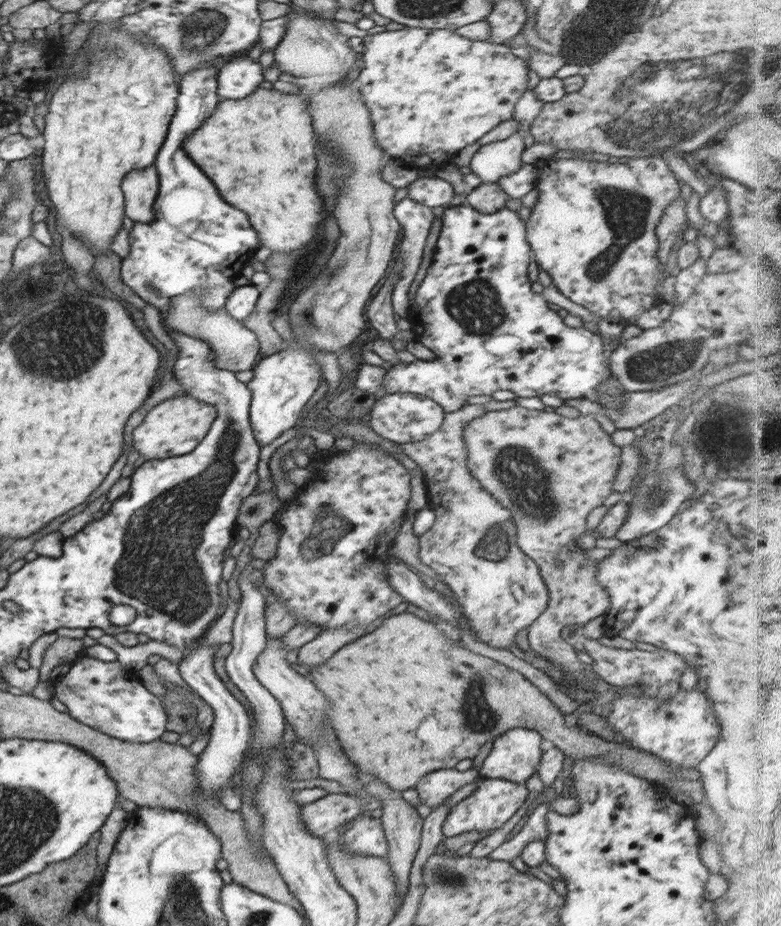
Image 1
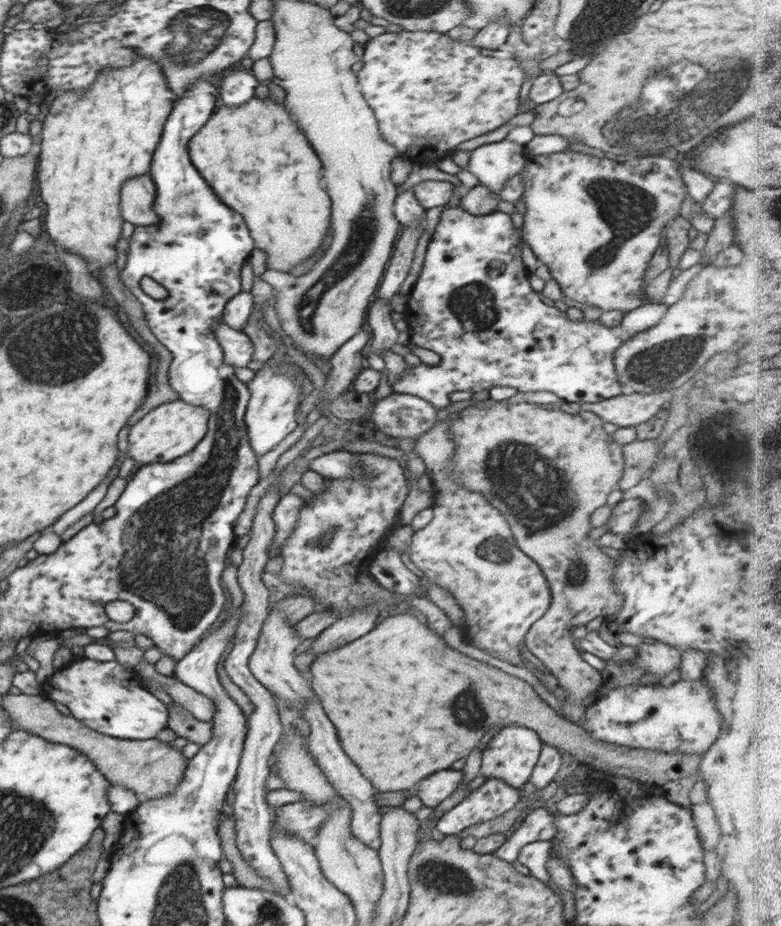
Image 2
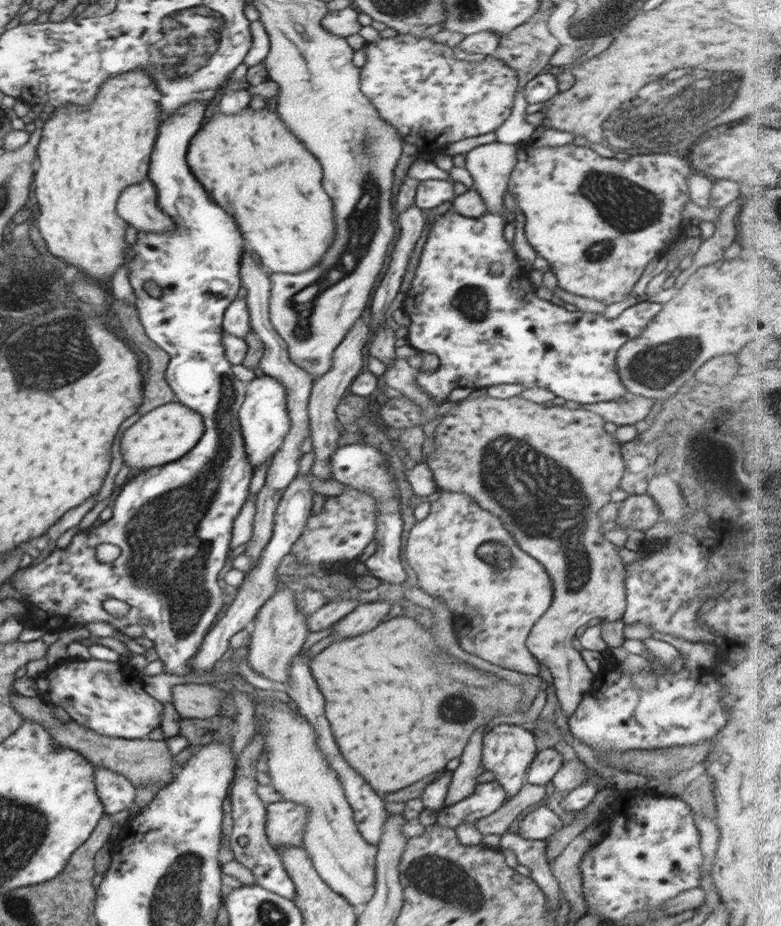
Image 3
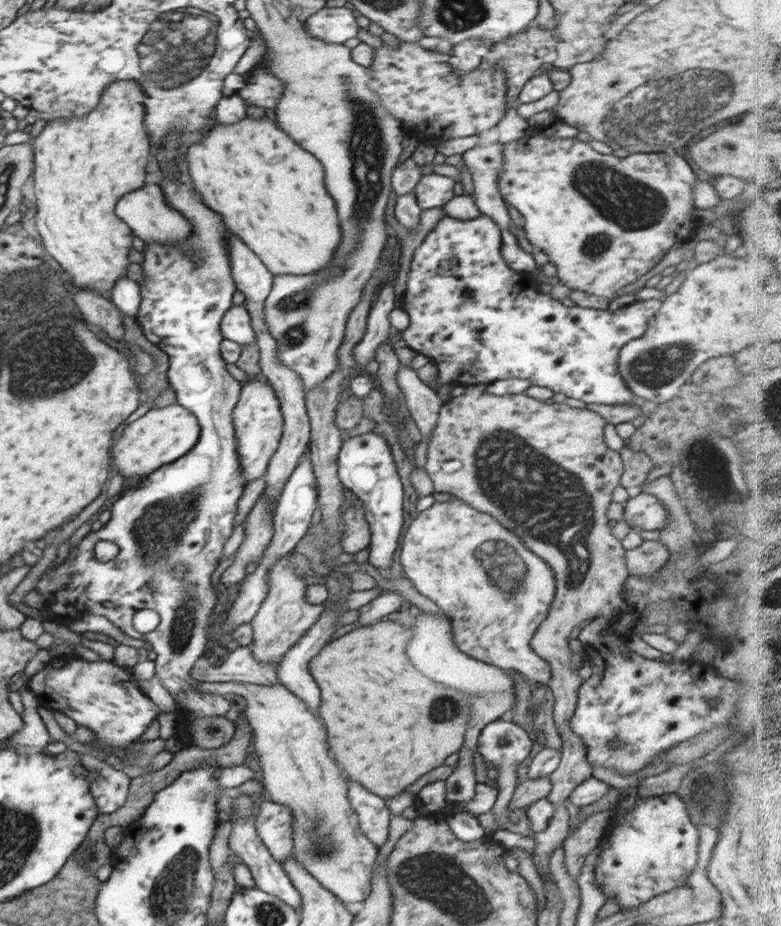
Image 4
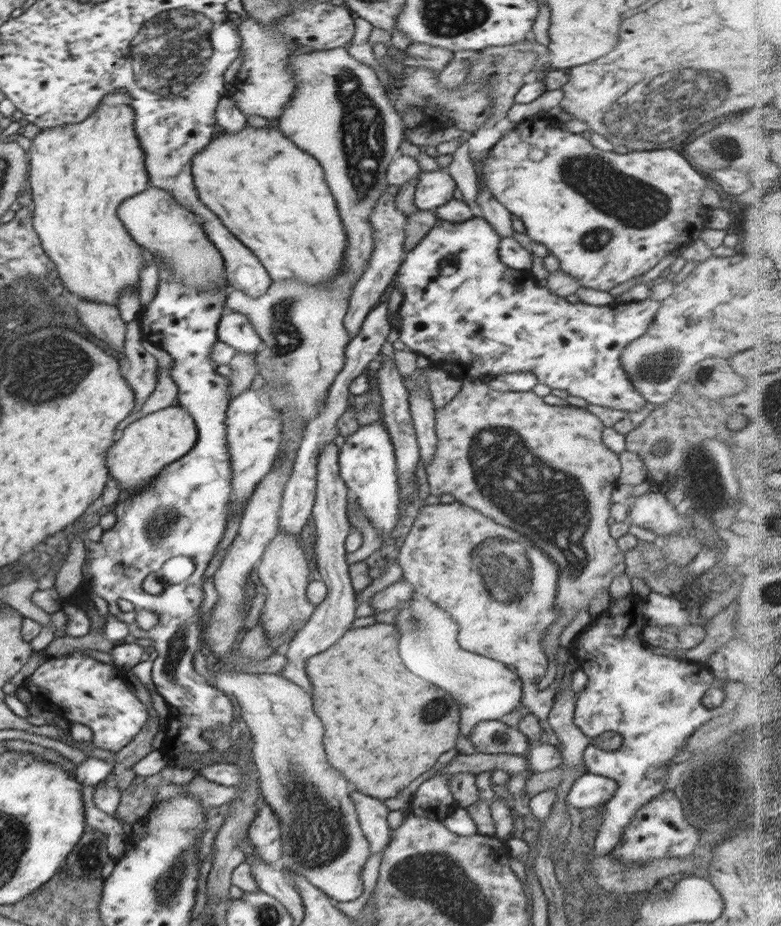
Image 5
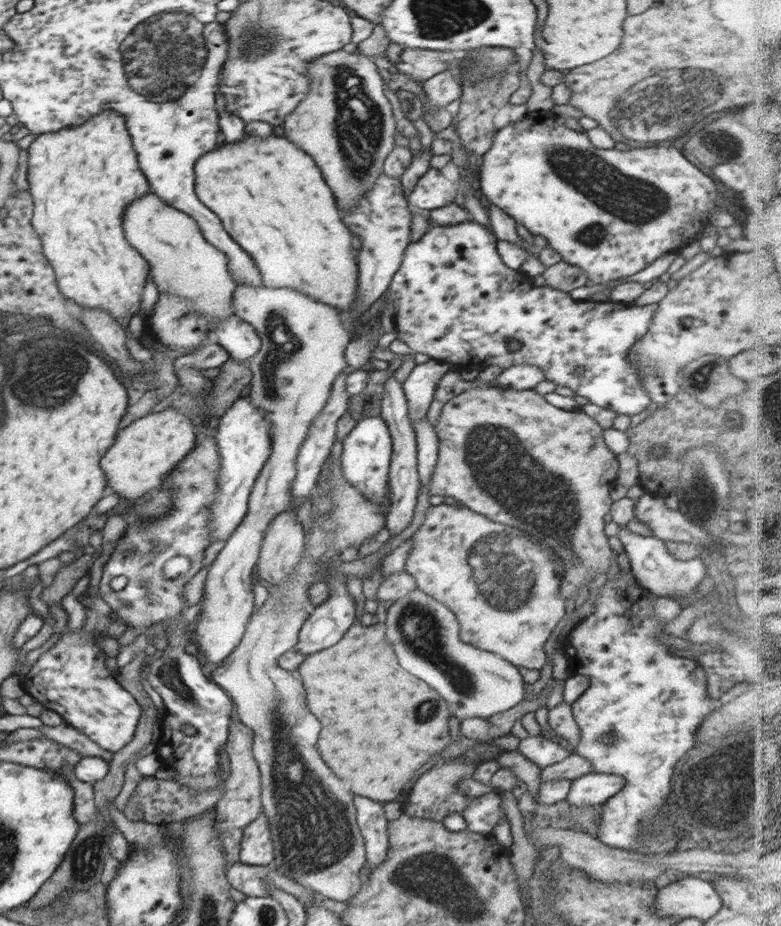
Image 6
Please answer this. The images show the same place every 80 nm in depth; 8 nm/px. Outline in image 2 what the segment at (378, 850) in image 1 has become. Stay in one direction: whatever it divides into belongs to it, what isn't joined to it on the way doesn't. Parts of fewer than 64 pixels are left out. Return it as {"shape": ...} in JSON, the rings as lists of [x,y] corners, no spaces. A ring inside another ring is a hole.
{"shape":[[[309,698],[303,712],[304,721],[308,721],[311,728],[309,734],[309,752],[315,758],[315,763],[320,767],[320,770],[327,776],[330,784],[335,788],[337,794],[349,802],[352,811],[352,835],[356,836],[356,839],[364,843],[365,846],[378,851],[381,844],[379,833],[382,812],[380,813],[380,806],[374,802],[374,795],[376,793],[374,786],[360,774],[360,770],[342,752],[342,746],[338,742],[336,730],[332,726],[332,722],[326,718],[326,714],[322,710],[322,704],[318,704],[318,698]]]}

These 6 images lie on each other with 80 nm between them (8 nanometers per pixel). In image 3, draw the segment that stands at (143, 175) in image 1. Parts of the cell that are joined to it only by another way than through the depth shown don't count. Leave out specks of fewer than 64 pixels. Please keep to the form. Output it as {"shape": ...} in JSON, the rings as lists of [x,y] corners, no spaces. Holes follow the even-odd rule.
{"shape":[[[149,178],[124,188],[116,210],[138,232],[161,233],[175,227],[173,220],[159,209],[157,188]]]}

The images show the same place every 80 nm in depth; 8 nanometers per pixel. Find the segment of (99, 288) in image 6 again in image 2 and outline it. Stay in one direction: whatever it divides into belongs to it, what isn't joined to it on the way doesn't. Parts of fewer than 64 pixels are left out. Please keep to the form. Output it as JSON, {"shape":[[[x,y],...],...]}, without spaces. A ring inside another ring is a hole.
{"shape":[[[140,55],[136,57],[132,64],[128,66],[112,69],[111,71],[100,71],[99,75],[95,77],[94,82],[81,93],[76,91],[60,92],[51,106],[46,116],[43,116],[43,128],[41,132],[41,154],[40,162],[38,162],[38,180],[40,182],[40,194],[44,204],[46,204],[46,216],[41,218],[46,228],[46,234],[58,244],[58,250],[70,251],[77,255],[83,256],[89,264],[98,264],[98,266],[106,266],[112,264],[117,260],[116,245],[122,236],[122,224],[125,221],[120,212],[120,188],[126,180],[135,176],[142,176],[151,169],[151,162],[154,151],[160,142],[162,135],[162,128],[164,123],[168,120],[169,114],[172,112],[173,103],[176,101],[176,96],[171,88],[168,88],[167,77],[161,71],[160,64],[156,64],[154,59]]]}

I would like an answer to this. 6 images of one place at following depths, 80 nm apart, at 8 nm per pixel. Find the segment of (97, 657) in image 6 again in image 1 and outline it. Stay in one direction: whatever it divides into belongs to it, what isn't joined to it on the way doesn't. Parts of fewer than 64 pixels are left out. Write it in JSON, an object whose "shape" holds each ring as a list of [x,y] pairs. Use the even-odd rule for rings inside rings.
{"shape":[[[80,656],[66,675],[54,682],[58,700],[68,708],[74,720],[95,728],[112,738],[132,743],[160,740],[167,730],[167,714],[160,697],[142,685],[135,670],[124,668],[117,660],[104,662]]]}

